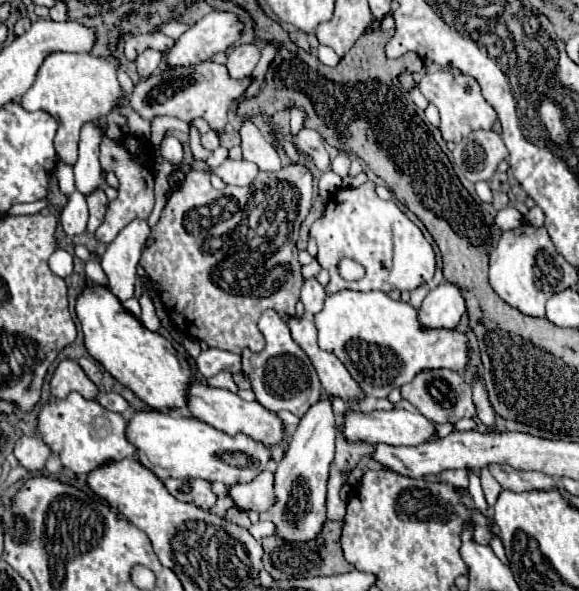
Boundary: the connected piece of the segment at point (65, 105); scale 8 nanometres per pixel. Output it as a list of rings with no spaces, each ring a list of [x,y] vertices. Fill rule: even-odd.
[[[54,52],[42,62],[32,88],[28,88],[28,92],[20,98],[20,106],[24,110],[44,110],[54,120],[58,120],[54,148],[60,160],[64,160],[66,164],[74,166],[76,162],[82,124],[106,116],[114,108],[114,102],[122,96],[122,88],[116,80],[116,70],[118,62],[114,60],[114,56],[96,58],[90,54]]]

